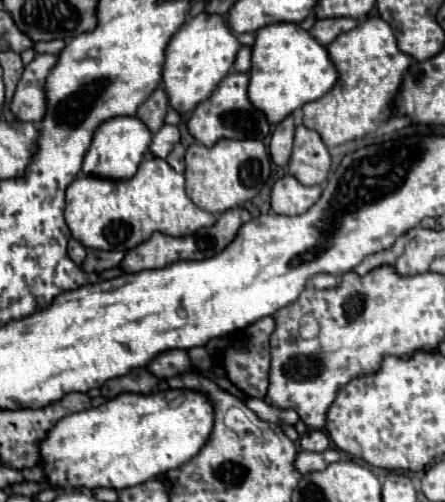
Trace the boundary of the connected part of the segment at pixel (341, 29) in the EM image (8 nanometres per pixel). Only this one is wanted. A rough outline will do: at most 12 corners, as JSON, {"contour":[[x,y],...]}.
{"contour":[[319,19],[309,33],[329,45],[339,33],[357,25],[355,19]]}

